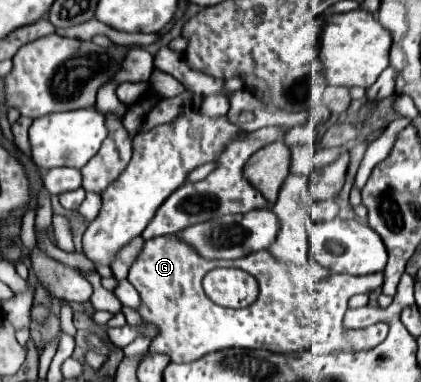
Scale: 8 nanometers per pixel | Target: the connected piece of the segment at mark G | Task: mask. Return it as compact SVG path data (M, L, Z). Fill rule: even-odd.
M162 235L154 237L144 243L144 249L136 263L132 265L128 273L128 281L136 287L136 291L142 297L142 305L138 307L138 313L144 321L150 321L158 325L160 333L152 341L148 353L168 353L174 363L188 363L202 359L208 353L224 351L224 349L266 349L274 353L302 353L304 349L310 349L312 345L320 345L320 337L326 339L328 351L366 351L376 345L380 345L388 335L388 325L378 323L370 325L366 329L346 329L342 325L342 315L332 313L332 309L344 311L348 307L348 299L352 295L364 293L370 295L384 283L384 273L374 275L330 275L330 279L318 285L312 285L310 289L300 287L300 295L292 285L292 267L278 263L270 251L258 251L250 253L242 259L224 261L224 259L204 259L190 247L188 243L180 241L174 235ZM216 267L238 267L248 271L252 277L256 277L260 285L260 299L256 299L246 309L226 309L216 303L212 303L204 289L202 289L202 277ZM300 303L304 305L304 313L332 313L332 327L326 327L326 333L320 333L320 327L312 323L312 319L304 317L300 313Z

